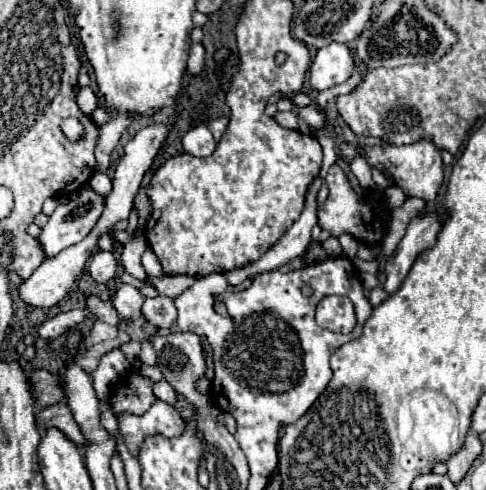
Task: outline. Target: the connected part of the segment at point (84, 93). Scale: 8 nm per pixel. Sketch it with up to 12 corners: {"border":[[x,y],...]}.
{"border":[[83,87],[77,95],[83,113],[97,109],[97,95],[91,87]]}

